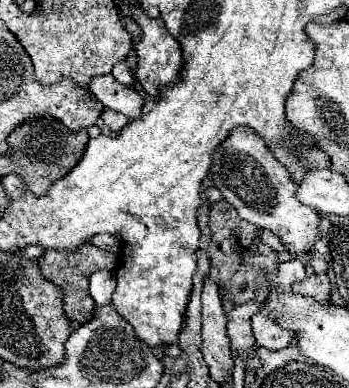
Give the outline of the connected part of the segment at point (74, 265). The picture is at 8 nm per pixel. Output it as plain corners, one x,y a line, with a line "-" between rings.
85,242
85,244
81,244
73,252
47,250
37,262
39,262
41,274
47,280
51,280
51,282
55,282
55,284
61,286
61,290
65,294
65,300
63,300
65,306
63,306
63,310
65,310
67,318
71,322
85,324
85,322
89,322
93,318
93,312
95,312
95,302
89,296
89,276
93,272
97,272
97,270
109,270
109,272
113,272
115,266
117,266
117,256
113,252
109,252
109,250
101,250
101,248

